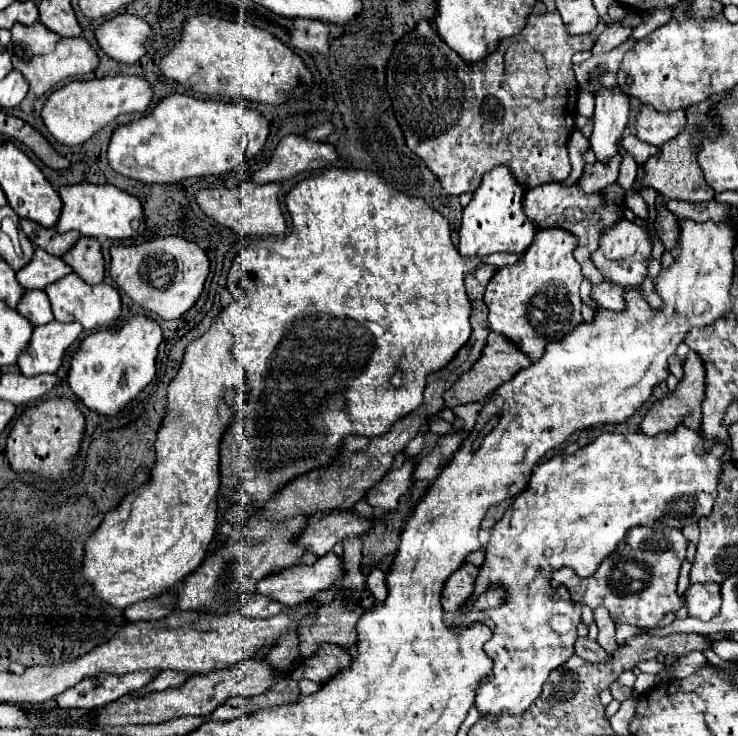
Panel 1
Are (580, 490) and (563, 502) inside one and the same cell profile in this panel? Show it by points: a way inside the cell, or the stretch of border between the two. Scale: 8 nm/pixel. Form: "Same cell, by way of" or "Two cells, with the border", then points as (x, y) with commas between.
Same cell, by way of (571, 497)

